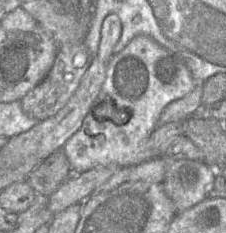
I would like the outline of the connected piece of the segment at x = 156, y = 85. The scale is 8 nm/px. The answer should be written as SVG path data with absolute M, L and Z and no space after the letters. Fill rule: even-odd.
M145 35L134 37L121 52L114 54L110 59L106 78L96 100L84 118L80 129L67 140L62 148L72 172L80 174L101 166L125 168L152 159L152 151L147 148L147 142L157 127L161 112L171 102L188 95L197 83L202 82L195 82L187 66L154 39ZM107 99L113 103L113 117L120 121L126 120L126 123L116 124L113 120L99 120L95 117L95 109Z

